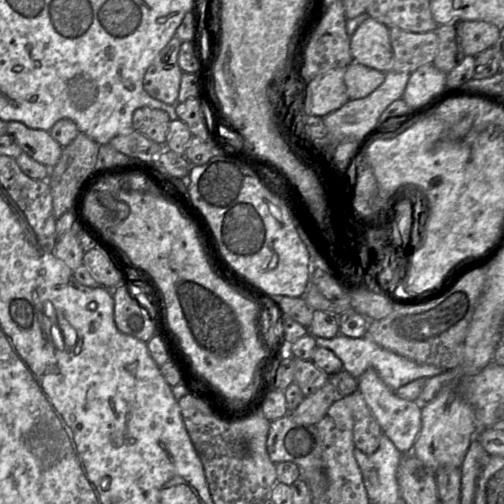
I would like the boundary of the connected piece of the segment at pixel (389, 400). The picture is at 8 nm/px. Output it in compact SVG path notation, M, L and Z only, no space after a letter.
M368 368L358 378L358 391L380 425L382 433L393 442L401 453L411 452L421 430L421 403L397 396L395 391L385 385L373 368Z

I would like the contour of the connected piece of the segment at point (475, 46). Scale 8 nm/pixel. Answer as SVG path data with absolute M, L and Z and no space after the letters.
M465 20L456 24L465 56L474 56L493 47L500 35L500 27L481 20Z

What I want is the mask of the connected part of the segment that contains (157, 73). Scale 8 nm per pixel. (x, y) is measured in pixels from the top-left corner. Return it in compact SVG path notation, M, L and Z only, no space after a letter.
M173 36L148 67L143 88L150 97L175 105L177 102L182 70L178 64L181 41Z

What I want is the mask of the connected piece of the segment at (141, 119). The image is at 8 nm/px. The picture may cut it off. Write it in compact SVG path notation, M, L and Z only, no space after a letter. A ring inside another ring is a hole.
M150 107L138 108L132 116L133 129L160 145L166 143L170 121L165 111Z

